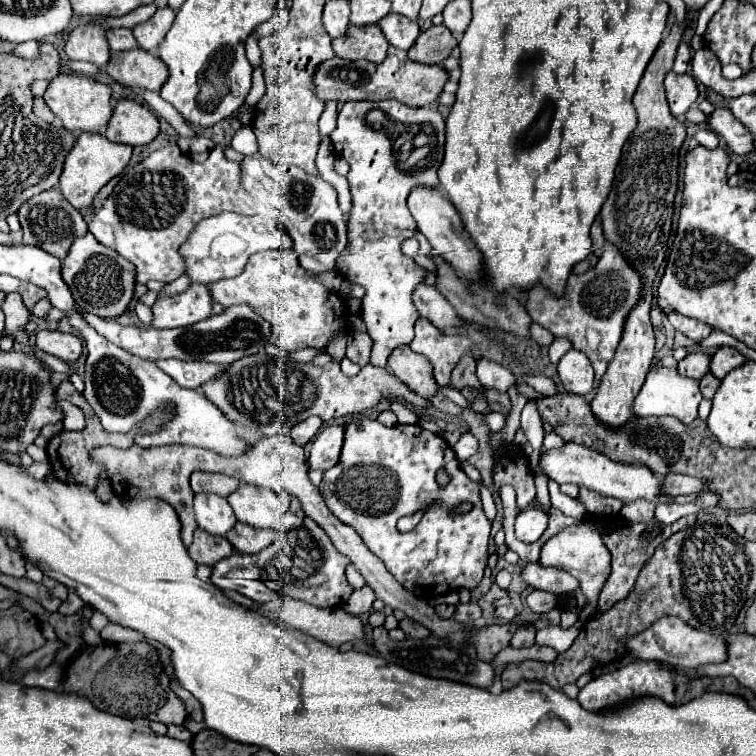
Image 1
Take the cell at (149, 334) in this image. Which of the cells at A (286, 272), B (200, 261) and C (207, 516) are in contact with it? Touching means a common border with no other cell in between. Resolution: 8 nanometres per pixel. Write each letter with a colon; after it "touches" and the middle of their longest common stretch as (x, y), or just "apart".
A: touches (255, 312)
B: apart
C: apart

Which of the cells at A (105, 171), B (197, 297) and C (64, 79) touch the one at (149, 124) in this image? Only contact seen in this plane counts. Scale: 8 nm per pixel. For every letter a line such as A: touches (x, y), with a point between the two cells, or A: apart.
A: touches (117, 142)
B: apart
C: touches (109, 119)

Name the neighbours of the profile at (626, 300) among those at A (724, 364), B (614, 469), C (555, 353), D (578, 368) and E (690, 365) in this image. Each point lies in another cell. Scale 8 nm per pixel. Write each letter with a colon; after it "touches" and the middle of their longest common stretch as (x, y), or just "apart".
A: apart
B: apart
C: touches (565, 338)
D: touches (589, 362)
E: apart

